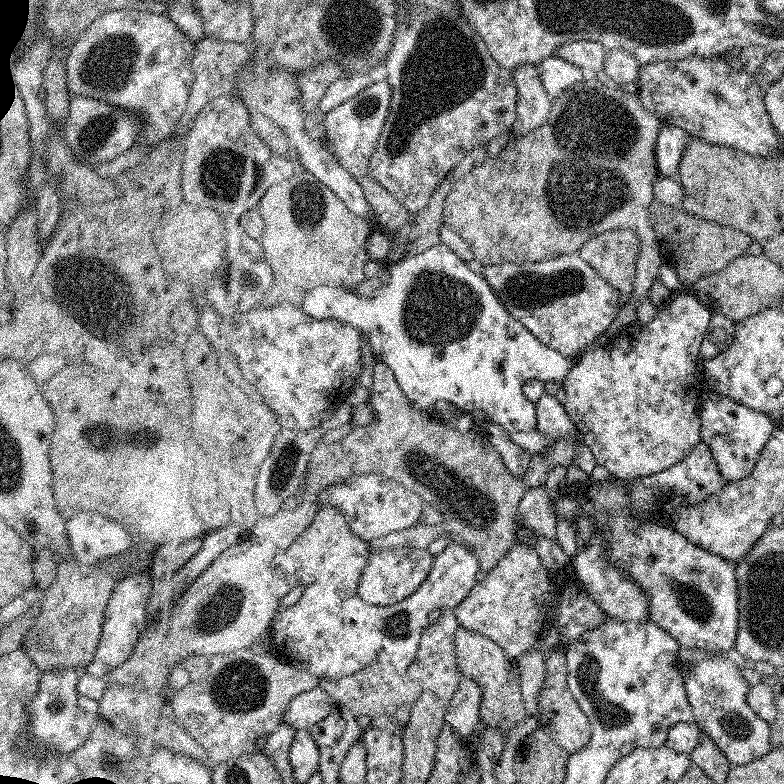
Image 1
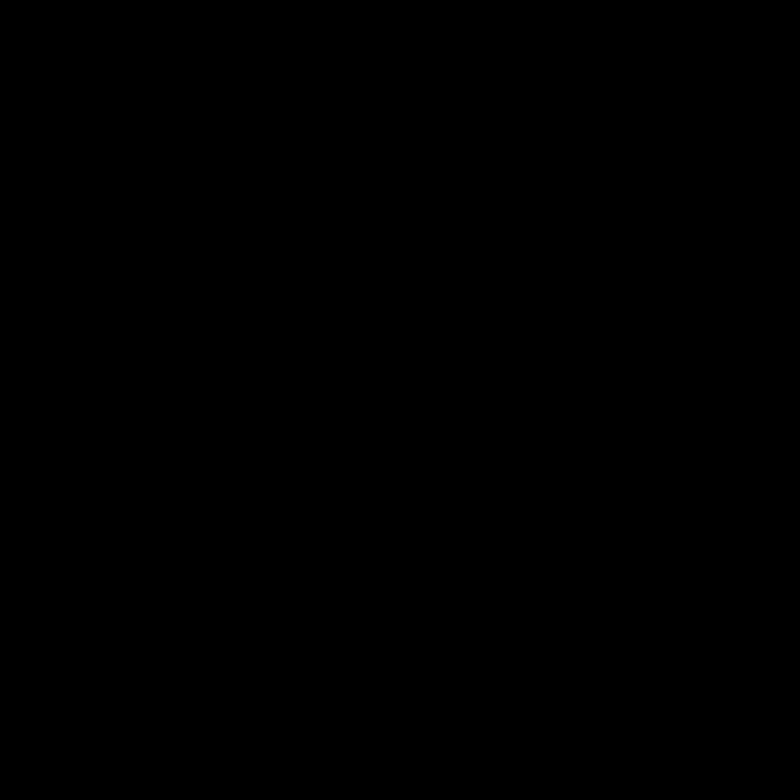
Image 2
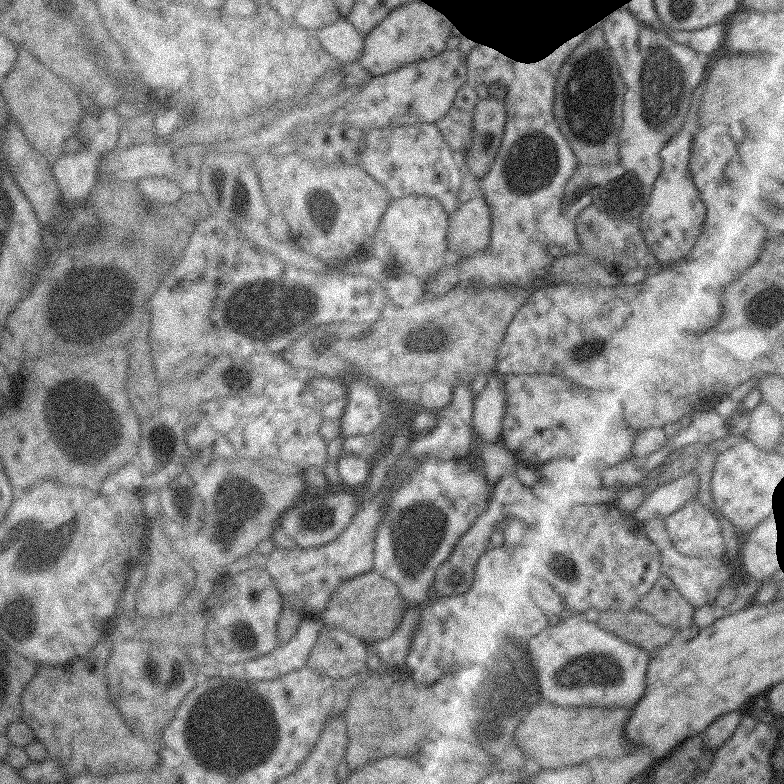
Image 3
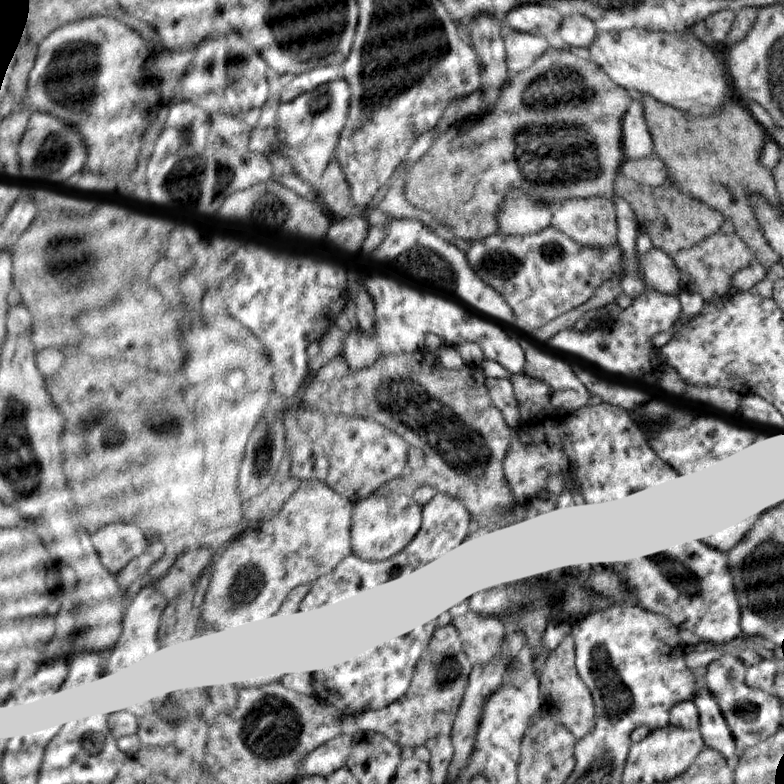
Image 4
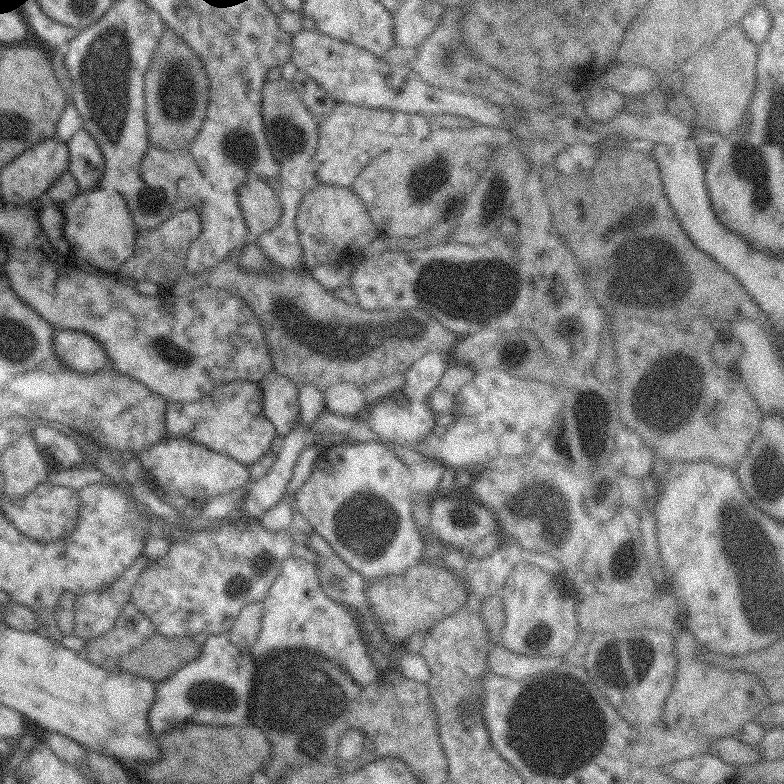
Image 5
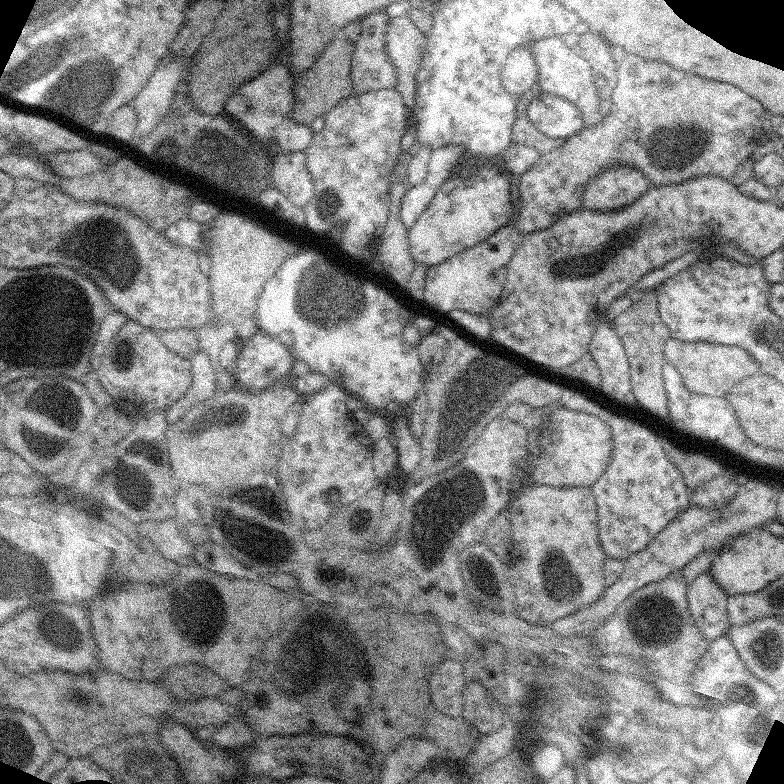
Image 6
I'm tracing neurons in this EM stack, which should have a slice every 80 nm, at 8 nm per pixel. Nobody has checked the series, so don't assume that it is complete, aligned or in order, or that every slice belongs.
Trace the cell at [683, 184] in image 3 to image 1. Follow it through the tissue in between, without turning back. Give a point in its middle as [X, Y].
[625, 675]

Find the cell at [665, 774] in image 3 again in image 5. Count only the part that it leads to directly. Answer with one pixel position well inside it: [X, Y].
[112, 775]

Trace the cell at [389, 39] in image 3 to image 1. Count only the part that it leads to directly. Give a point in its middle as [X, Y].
[304, 753]

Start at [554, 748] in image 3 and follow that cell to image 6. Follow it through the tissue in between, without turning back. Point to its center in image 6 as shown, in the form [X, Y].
[242, 42]

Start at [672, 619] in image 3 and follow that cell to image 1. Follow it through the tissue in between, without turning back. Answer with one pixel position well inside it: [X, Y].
[751, 283]

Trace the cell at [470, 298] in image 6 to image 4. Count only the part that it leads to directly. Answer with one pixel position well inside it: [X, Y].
[543, 364]

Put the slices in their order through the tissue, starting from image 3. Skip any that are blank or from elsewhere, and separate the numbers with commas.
3, 5, 6, 4, 1

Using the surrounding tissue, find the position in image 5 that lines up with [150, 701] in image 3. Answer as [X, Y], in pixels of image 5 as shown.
[641, 692]

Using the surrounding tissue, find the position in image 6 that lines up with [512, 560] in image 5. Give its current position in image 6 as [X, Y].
[200, 389]

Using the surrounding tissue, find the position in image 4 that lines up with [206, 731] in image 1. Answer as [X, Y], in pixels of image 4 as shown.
[244, 775]

